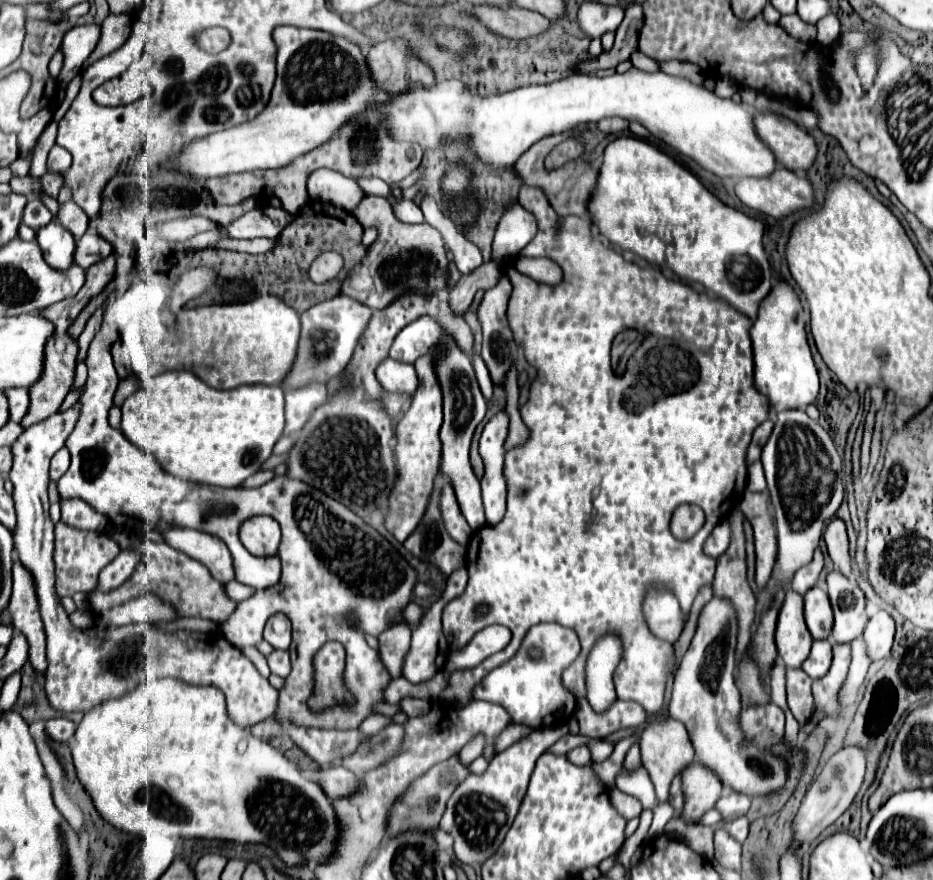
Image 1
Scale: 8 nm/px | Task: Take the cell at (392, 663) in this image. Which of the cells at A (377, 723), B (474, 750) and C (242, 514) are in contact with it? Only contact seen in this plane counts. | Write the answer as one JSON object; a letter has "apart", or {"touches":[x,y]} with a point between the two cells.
{"A":"apart","B":"apart","C":{"touches":[384,665]}}

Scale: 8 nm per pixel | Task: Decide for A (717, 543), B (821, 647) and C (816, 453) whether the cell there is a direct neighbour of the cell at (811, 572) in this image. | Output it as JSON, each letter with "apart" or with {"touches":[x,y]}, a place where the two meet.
{"A":"apart","B":"apart","C":{"touches":[801,567]}}

